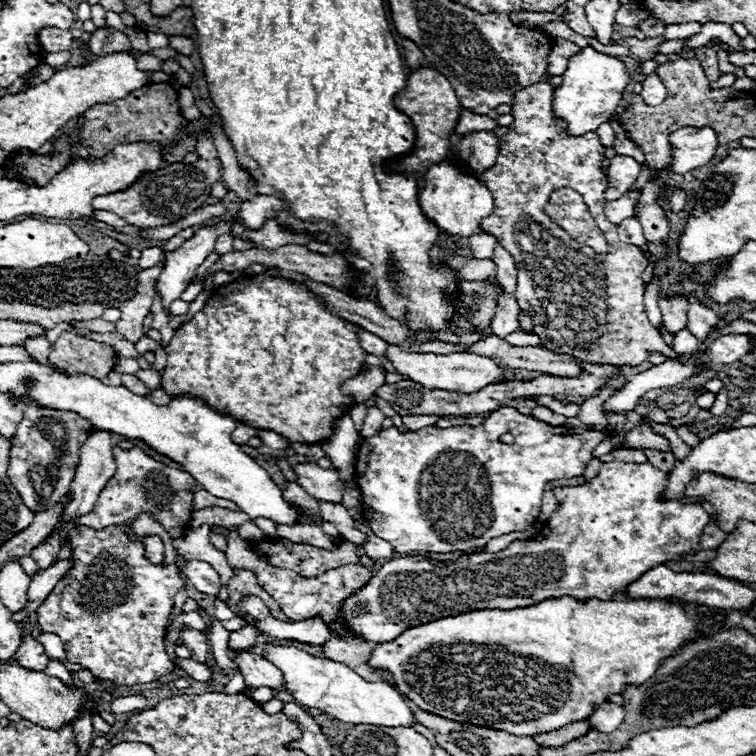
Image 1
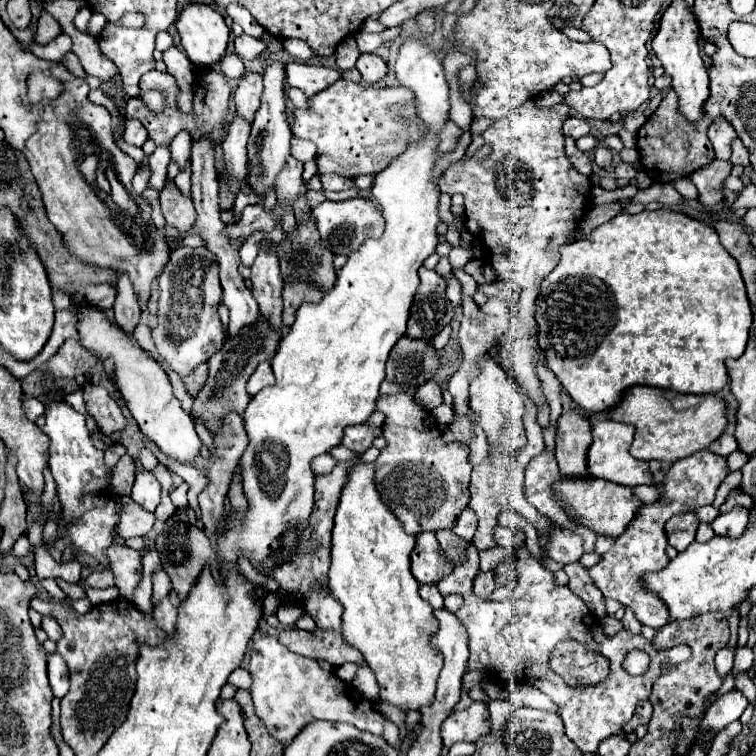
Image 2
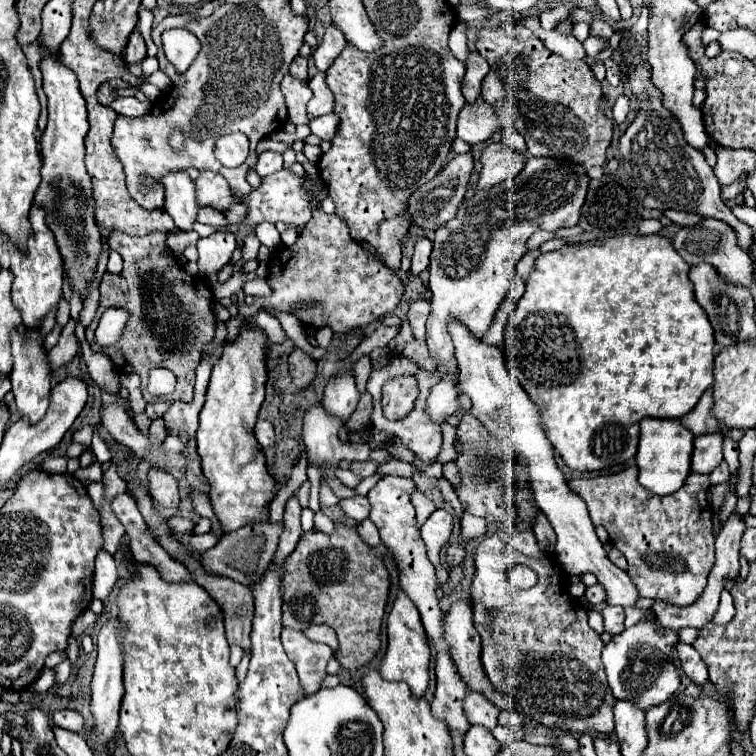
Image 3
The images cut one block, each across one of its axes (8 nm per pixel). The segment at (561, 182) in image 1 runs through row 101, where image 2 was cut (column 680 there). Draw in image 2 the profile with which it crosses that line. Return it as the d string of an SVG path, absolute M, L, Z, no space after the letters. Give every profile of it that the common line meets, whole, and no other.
M686 512L686 514L678 514L672 516L666 524L666 532L668 532L668 542L670 546L674 546L678 552L684 552L696 536L698 530L698 518L694 512Z

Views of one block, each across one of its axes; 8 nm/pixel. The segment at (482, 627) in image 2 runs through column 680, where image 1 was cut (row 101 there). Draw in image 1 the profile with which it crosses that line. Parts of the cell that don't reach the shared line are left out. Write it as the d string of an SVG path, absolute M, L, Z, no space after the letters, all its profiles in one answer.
M650 74L644 82L644 90L642 90L642 98L650 104L650 106L656 106L656 104L662 104L664 98L666 98L666 88L664 84L660 82L660 78L656 74Z

